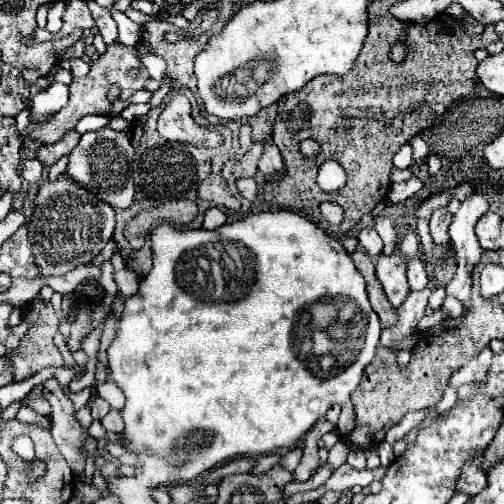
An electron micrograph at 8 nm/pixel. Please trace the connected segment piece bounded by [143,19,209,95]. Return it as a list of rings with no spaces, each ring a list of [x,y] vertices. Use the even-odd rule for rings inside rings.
[[[149,21],[143,25],[143,39],[153,45],[155,55],[163,57],[167,61],[167,75],[177,79],[183,87],[191,89],[193,95],[197,95],[197,79],[193,71],[195,57],[199,51],[205,49],[209,35],[199,35],[193,39],[181,39],[177,43],[165,41],[163,31],[159,29],[159,21]]]

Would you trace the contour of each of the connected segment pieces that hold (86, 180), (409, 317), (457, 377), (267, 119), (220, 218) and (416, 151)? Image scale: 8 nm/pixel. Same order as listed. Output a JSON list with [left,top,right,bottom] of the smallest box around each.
[[63,127,135,209],[379,285,433,351],[449,346,494,389],[227,103,277,143],[203,207,227,229],[409,135,429,161]]

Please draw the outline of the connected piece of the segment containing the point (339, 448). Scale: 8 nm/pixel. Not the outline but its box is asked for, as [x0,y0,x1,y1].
[329,441,349,469]

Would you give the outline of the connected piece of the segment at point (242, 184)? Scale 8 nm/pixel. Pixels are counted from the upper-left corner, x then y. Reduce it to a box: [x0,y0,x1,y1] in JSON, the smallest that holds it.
[237,179,257,201]

